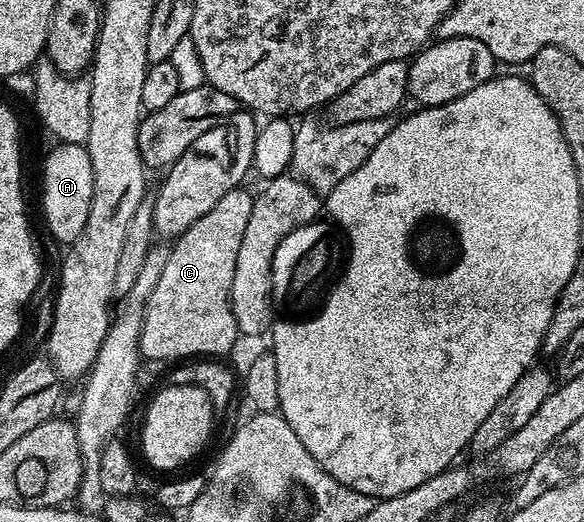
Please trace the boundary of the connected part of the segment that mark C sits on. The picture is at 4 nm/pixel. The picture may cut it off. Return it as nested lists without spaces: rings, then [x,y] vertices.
[[[240,187],[229,191],[229,195],[222,197],[209,212],[201,215],[193,227],[174,238],[169,259],[165,259],[165,271],[161,271],[161,279],[157,279],[153,295],[149,295],[139,340],[139,352],[144,358],[165,359],[170,363],[180,359],[203,359],[208,355],[219,355],[215,353],[229,352],[235,340],[240,340],[237,319],[233,319],[231,310],[231,284],[233,267],[237,267],[237,250],[241,247],[241,239],[255,202],[254,196],[245,190]]]

